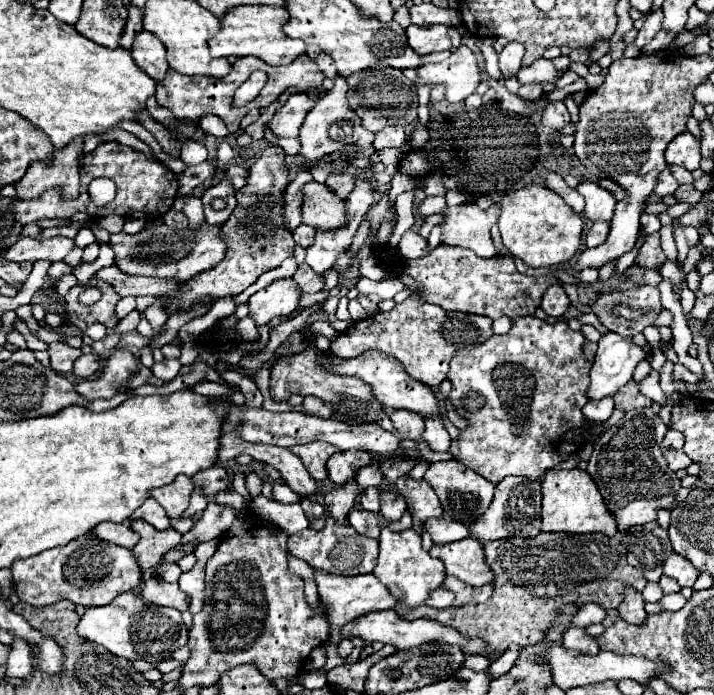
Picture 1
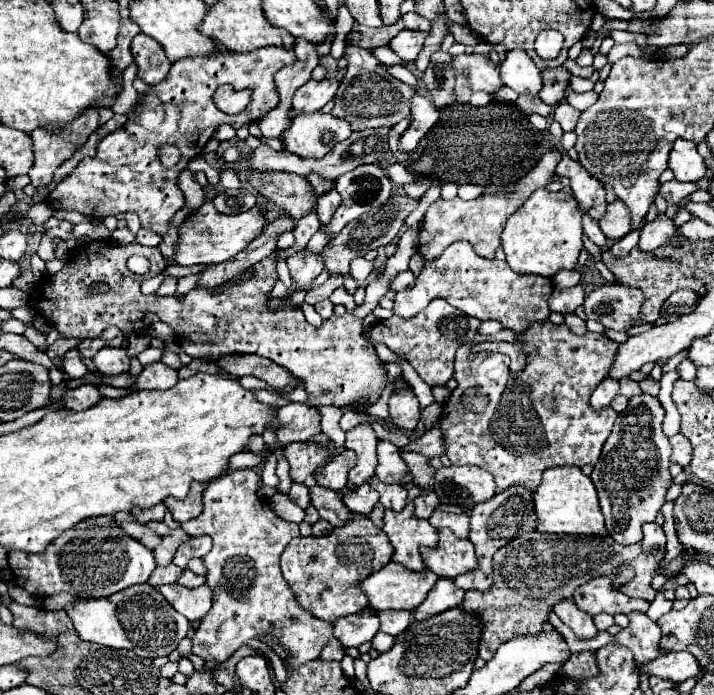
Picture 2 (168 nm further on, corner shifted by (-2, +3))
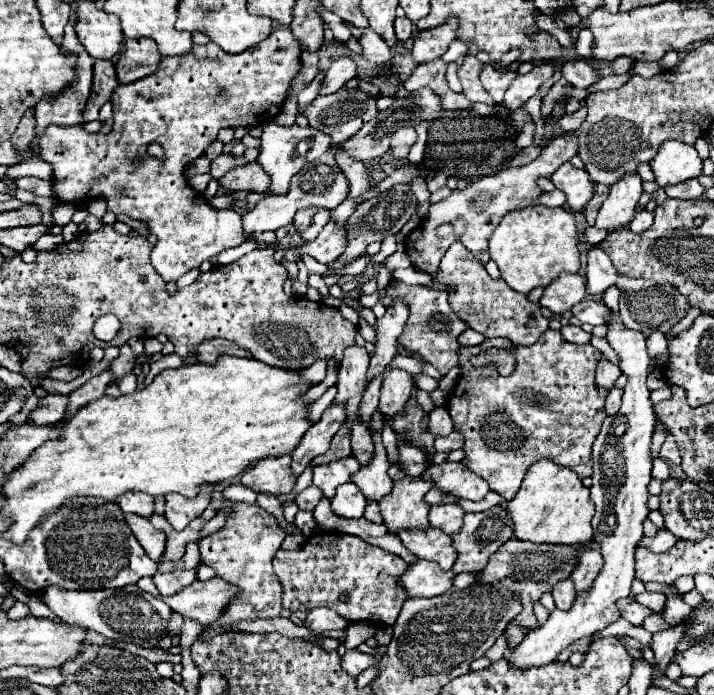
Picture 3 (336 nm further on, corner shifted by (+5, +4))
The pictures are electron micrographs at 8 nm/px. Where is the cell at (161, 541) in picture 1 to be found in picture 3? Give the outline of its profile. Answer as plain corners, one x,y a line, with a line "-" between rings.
207,508
201,516
197,516
195,520
191,520
185,530
179,532
179,530
175,530
163,516
153,514
153,516
149,518
151,524
167,534
165,552
163,552
163,556
161,556
159,562
165,562
165,560
175,560
175,562
177,562
177,560
181,560
181,556
185,554
187,542
197,540
197,538
199,538
199,532
201,532
201,528
203,528
203,524
205,524
205,520
211,520
213,516
215,516
215,510
213,510
213,508

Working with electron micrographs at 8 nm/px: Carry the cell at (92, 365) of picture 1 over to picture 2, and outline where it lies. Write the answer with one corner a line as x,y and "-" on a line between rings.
104,347
96,353
92,361
96,363
98,371
104,375
120,375
130,371
130,359
126,357
126,349
120,349
120,347
118,349

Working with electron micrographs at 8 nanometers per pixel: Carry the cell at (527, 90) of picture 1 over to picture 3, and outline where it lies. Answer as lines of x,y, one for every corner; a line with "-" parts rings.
565,60
561,64
561,74
577,88
587,88
593,82
597,82
593,68
585,60

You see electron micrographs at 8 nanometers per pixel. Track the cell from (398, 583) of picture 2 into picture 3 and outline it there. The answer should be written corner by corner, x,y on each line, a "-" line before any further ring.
415,560
407,566
407,570
401,574
399,584
407,592
409,598
433,598
439,594
445,594
451,588
453,572
445,572
437,568
437,564
429,560

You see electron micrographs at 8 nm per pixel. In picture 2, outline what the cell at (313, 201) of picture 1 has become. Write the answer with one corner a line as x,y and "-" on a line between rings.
254,171
250,177
250,185
268,201
286,211
292,219
300,219
302,215
306,215
316,207
312,187
300,175
278,171
266,171
266,173

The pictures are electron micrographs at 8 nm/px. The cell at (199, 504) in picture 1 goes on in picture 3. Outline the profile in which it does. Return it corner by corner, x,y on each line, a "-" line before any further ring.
331,386
317,402
313,402
313,404
307,406
307,418
309,418
311,424
315,424
315,422
321,418
321,414
325,412
325,408
333,402
333,396
335,396
335,394
337,394
337,388

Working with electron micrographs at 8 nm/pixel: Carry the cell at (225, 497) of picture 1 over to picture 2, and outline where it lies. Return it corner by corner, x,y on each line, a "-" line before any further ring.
254,469
222,475
208,483
202,499
202,515
182,523
188,535
210,535
214,541
212,551
204,557
208,567
206,583
214,591
214,603
192,637
192,653
202,659
226,661
246,641
276,635
290,653
288,671
294,671
306,661
320,657
322,647
332,637
332,625
304,611
284,581
280,555
300,531
296,523
280,519
270,505
258,497
258,489
260,477

